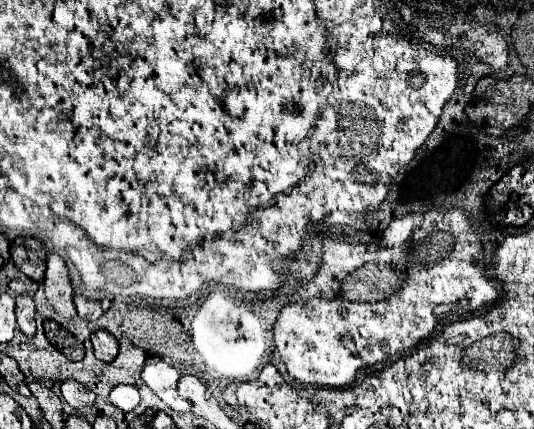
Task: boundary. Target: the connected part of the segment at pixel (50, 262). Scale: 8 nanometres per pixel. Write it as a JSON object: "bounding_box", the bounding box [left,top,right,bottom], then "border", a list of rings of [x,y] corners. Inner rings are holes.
{"bounding_box":[43,254,77,318],"border":[[[59,254],[47,256],[47,270],[45,270],[43,286],[45,286],[47,300],[51,302],[57,314],[61,314],[63,318],[73,318],[77,314],[73,306],[73,288],[69,282],[67,266]]]}

